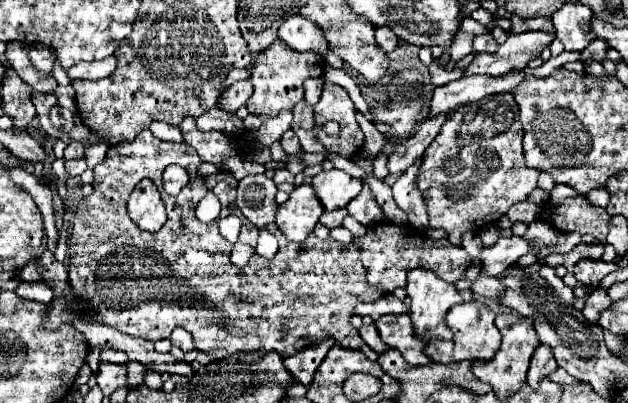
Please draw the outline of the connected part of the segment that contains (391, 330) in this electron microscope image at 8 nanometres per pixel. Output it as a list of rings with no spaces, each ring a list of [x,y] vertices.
[[[383,315],[379,321],[375,321],[375,325],[383,343],[401,351],[405,361],[409,361],[411,365],[433,363],[433,359],[425,353],[427,341],[415,333],[409,315]]]

